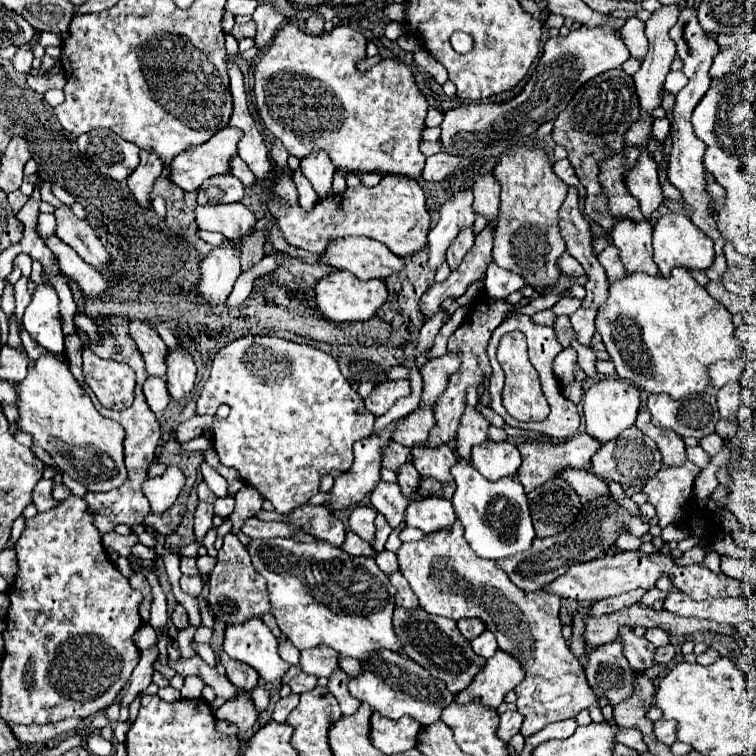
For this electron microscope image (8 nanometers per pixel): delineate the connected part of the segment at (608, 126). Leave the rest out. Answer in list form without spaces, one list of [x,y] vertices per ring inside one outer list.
[[[611,69],[589,79],[575,93],[575,99],[567,105],[563,113],[559,113],[559,117],[553,123],[553,133],[551,133],[553,141],[557,145],[563,145],[569,153],[573,153],[567,159],[573,165],[575,175],[587,189],[583,213],[597,225],[601,225],[607,235],[613,231],[613,217],[609,217],[607,201],[605,195],[601,193],[601,183],[597,179],[599,161],[603,161],[603,157],[617,153],[623,147],[625,131],[637,121],[637,117],[639,117],[639,97],[635,93],[633,77],[627,75],[623,69]]]

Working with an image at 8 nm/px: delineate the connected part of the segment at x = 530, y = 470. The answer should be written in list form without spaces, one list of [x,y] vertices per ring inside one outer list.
[[[581,433],[581,435],[567,439],[565,443],[535,441],[535,443],[521,443],[517,449],[523,457],[523,465],[517,471],[517,479],[525,487],[525,493],[531,493],[533,489],[541,487],[545,481],[555,479],[561,473],[561,469],[585,469],[585,465],[591,461],[599,445],[597,441],[593,441],[593,437],[589,437],[587,433]]]

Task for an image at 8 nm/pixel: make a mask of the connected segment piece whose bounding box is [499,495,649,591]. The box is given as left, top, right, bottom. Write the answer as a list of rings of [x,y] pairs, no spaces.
[[[611,495],[599,497],[597,501],[589,501],[587,505],[583,505],[581,517],[577,521],[577,531],[567,529],[565,533],[553,535],[547,539],[535,539],[533,547],[529,551],[517,553],[517,555],[507,557],[507,559],[499,559],[499,567],[509,575],[509,579],[519,589],[537,591],[537,589],[541,589],[541,585],[547,585],[547,581],[553,581],[561,573],[567,573],[569,567],[573,567],[577,563],[591,561],[591,559],[599,557],[605,549],[613,547],[619,527],[627,527],[637,537],[641,537],[643,533],[649,531],[649,519],[643,515],[631,517]]]

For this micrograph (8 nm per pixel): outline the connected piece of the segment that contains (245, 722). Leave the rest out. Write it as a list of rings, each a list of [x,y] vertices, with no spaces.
[[[241,693],[241,697],[237,697],[237,701],[227,701],[225,705],[221,705],[215,711],[215,717],[237,725],[237,737],[239,739],[243,739],[253,729],[253,725],[257,723],[257,711],[253,707],[251,697],[245,693]]]

